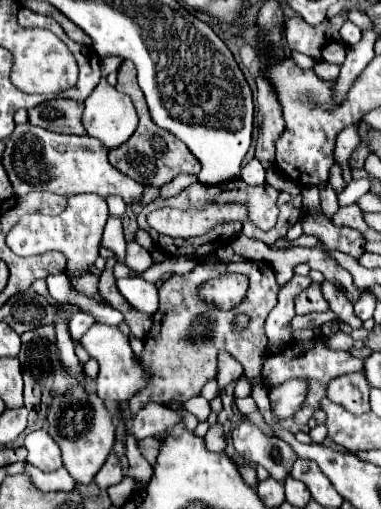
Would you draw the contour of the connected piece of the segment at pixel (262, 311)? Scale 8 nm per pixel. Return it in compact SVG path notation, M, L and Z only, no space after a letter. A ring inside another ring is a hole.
M242 259L236 263L236 273L242 273L248 277L248 293L242 299L242 303L232 311L214 310L211 306L199 297L198 285L202 285L204 281L208 281L214 275L222 275L222 273L232 273L232 265L212 265L218 271L190 271L186 275L170 275L170 279L166 279L160 287L160 307L156 311L156 315L152 316L152 326L144 339L144 351L138 355L140 367L148 373L148 383L144 389L140 389L130 401L128 401L128 409L130 413L138 413L146 403L154 401L154 403L170 403L170 401L178 401L184 403L190 397L200 395L202 387L216 379L218 373L218 351L226 351L230 353L236 361L240 361L246 369L248 369L248 379L254 381L260 377L260 367L262 367L262 355L268 349L268 339L264 333L264 321L268 317L268 313L274 309L276 305L276 295L280 285L274 281L274 270L268 262L253 261L250 263L248 259ZM248 313L250 315L250 327L244 331L236 331L232 325L234 315Z

